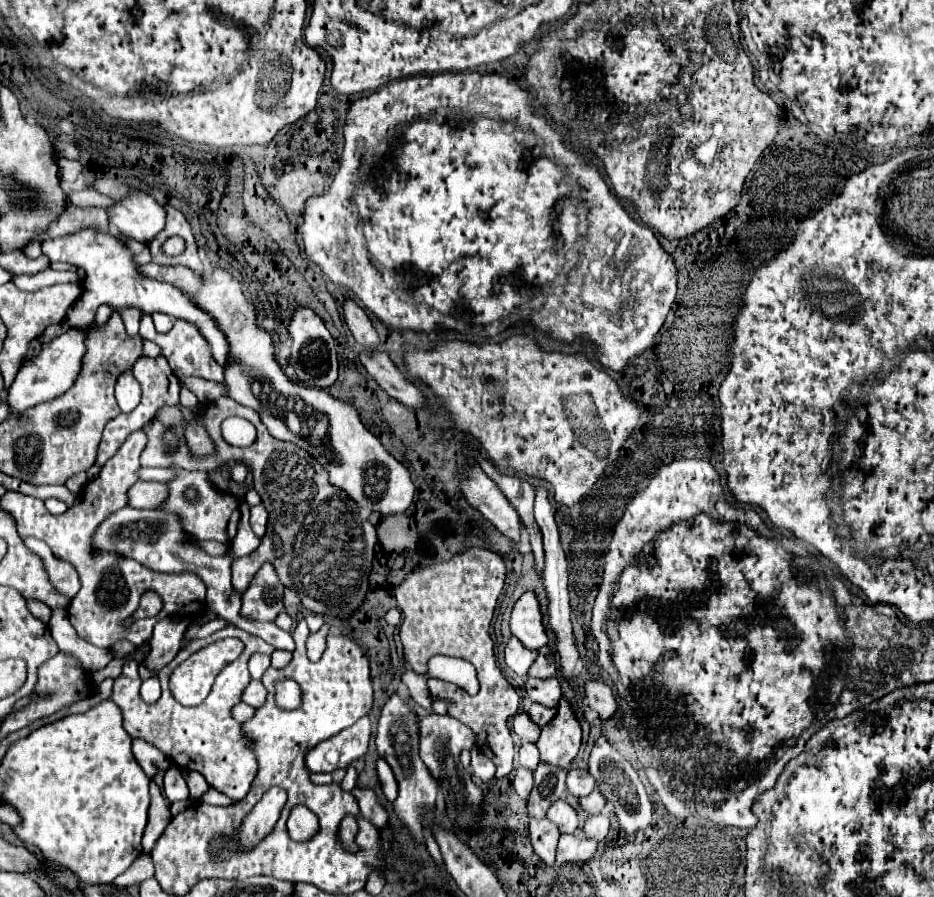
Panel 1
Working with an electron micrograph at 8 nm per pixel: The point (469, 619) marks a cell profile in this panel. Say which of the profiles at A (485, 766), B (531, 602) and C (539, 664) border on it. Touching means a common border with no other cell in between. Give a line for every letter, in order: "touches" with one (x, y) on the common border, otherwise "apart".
A: touches (489, 759)
B: apart
C: apart

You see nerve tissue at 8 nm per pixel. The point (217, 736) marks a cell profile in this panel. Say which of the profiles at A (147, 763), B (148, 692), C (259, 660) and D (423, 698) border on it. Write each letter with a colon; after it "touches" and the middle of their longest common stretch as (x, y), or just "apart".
A: touches (154, 746)
B: touches (156, 699)
C: touches (249, 660)
D: apart

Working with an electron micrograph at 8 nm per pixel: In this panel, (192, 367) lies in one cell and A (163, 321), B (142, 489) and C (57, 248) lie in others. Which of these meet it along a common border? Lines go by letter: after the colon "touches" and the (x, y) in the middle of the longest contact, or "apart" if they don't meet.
A: touches (157, 330)
B: apart
C: touches (203, 337)

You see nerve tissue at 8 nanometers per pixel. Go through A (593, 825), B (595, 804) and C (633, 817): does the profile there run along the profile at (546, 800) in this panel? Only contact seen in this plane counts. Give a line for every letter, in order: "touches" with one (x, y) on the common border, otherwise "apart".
A: apart
B: apart
C: apart

